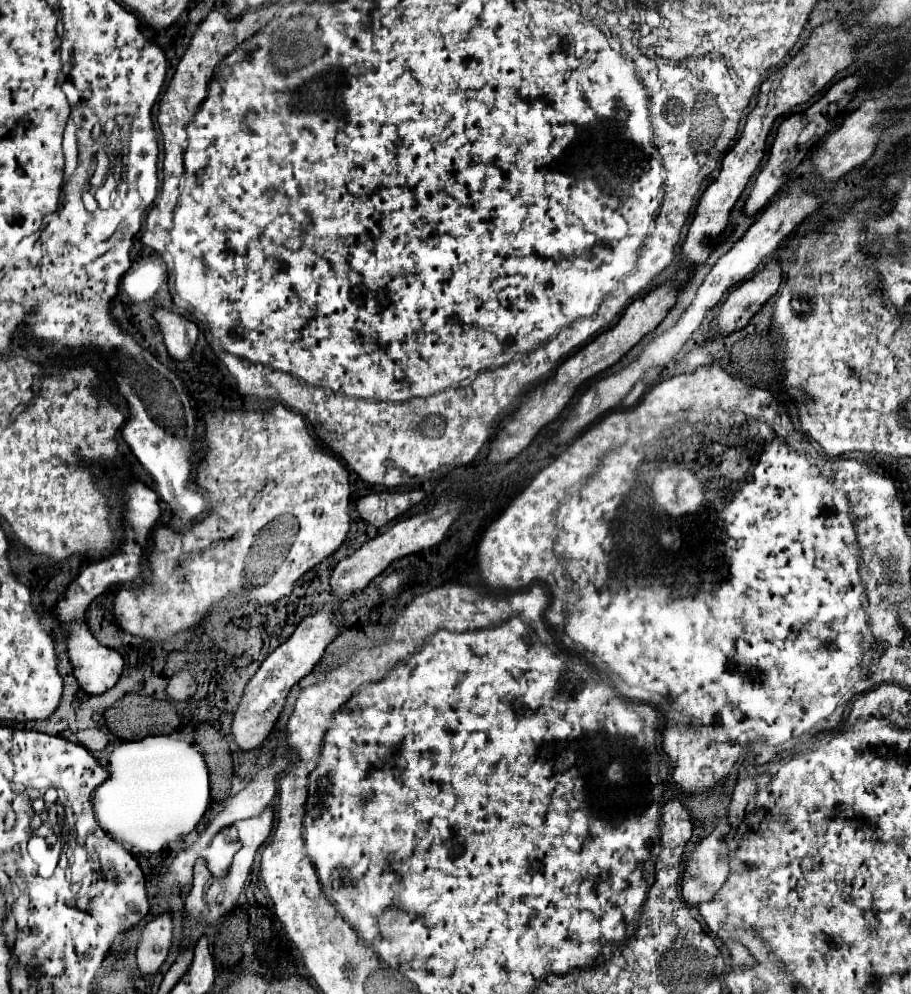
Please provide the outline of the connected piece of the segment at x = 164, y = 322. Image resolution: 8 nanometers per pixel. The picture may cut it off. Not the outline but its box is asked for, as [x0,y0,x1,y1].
[154,309,198,361]

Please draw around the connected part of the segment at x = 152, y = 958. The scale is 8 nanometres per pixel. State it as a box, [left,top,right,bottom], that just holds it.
[136,913,172,975]

